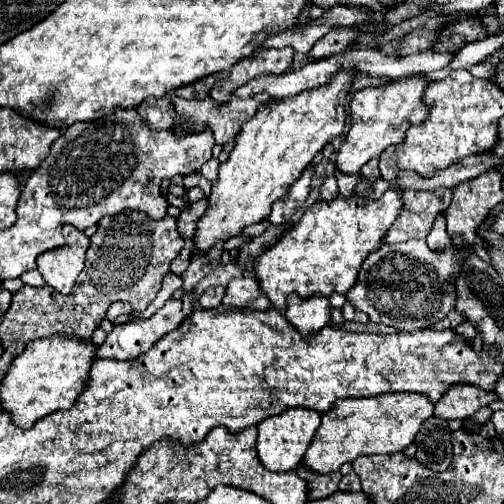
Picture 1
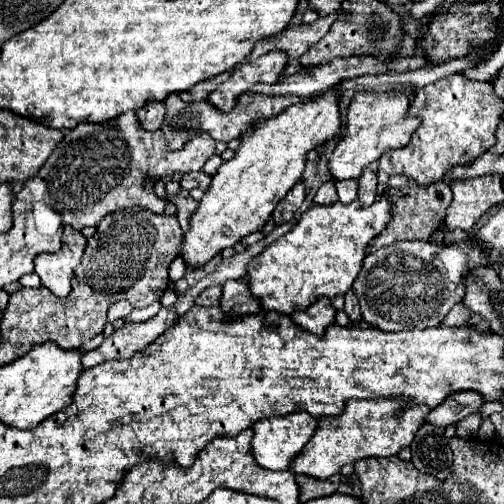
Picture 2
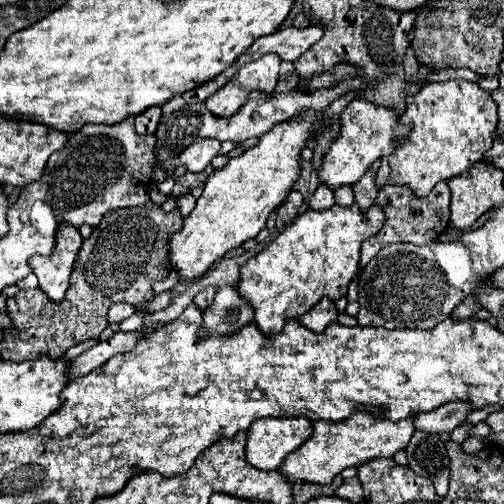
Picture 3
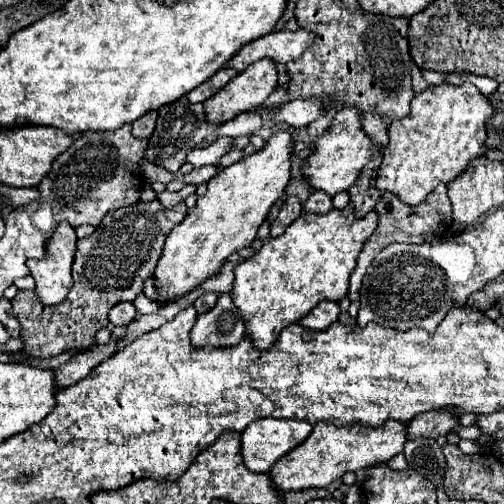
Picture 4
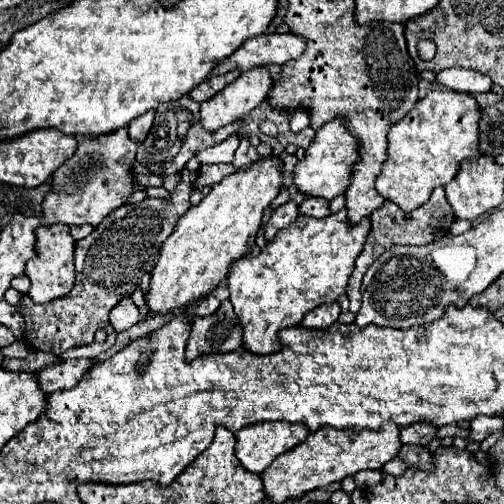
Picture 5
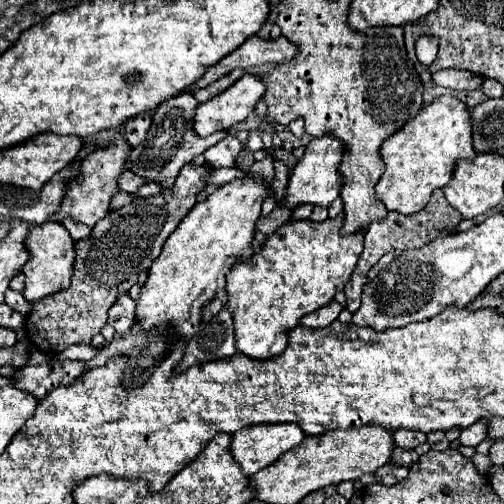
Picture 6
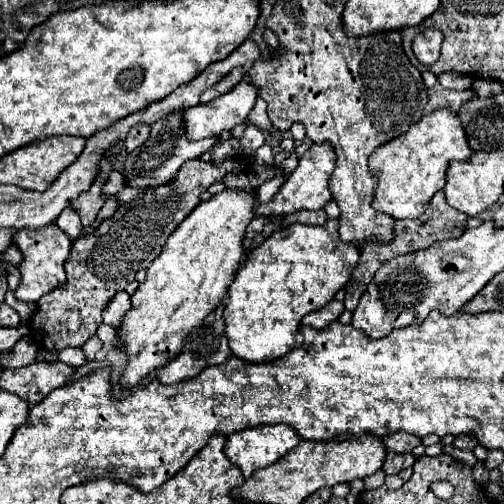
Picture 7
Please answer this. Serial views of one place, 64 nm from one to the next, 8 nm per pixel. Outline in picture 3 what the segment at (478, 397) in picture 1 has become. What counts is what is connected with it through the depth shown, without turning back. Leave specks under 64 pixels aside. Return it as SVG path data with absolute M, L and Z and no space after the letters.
M448 402L440 408L436 408L434 412L422 412L420 416L416 416L414 428L420 432L428 432L428 434L452 432L454 428L458 428L464 422L464 418L470 410L472 408L468 402Z

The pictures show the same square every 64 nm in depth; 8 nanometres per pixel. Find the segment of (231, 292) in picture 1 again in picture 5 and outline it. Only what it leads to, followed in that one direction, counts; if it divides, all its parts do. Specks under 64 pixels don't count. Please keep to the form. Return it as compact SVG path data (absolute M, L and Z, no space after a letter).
M230 300L208 318L194 318L190 340L186 346L186 358L192 362L202 354L224 354L234 352L242 346L240 324L234 314Z

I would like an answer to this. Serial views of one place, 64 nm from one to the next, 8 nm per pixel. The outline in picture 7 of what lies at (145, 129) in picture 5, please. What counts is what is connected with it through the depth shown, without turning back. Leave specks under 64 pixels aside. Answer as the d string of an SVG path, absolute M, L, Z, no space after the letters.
M138 124L134 126L130 132L128 132L128 138L126 138L126 150L132 152L136 150L140 144L144 144L144 140L148 140L150 136L150 128L146 124Z

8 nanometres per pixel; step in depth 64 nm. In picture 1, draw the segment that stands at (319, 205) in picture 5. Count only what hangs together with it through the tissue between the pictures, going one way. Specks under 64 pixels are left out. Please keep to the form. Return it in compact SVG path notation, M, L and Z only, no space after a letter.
M332 176L332 178L326 178L326 182L322 184L322 188L320 188L320 200L334 200L334 198L338 198L338 186L336 186L336 178Z

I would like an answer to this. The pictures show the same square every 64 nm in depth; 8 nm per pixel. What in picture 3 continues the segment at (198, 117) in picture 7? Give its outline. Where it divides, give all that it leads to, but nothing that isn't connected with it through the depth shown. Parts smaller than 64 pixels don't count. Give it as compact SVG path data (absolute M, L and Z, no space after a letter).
M266 54L260 60L244 64L232 80L216 94L212 94L204 104L206 108L218 116L228 118L240 110L240 106L248 100L248 94L258 90L264 94L272 94L278 82L280 60L276 54Z

